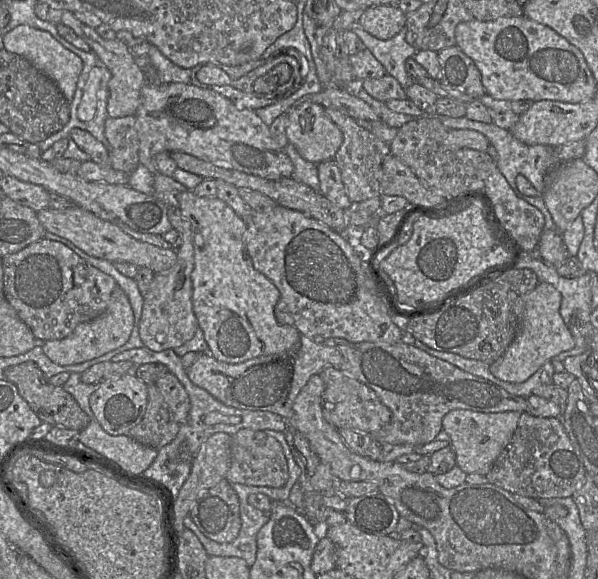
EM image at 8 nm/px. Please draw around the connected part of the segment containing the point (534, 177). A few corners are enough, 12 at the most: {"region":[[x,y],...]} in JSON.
{"region":[[441,116],[448,129],[482,133],[517,197],[525,176],[539,193],[555,166],[554,146],[527,145],[493,122]]}

